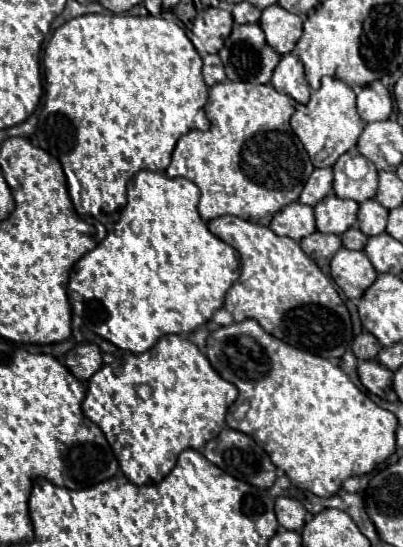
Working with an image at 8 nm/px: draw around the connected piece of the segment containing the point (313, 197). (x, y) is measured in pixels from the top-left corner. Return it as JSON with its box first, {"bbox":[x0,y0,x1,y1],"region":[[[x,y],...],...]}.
{"bbox":[299,168,333,206],"region":[[[315,168],[299,196],[299,202],[307,204],[307,206],[315,206],[321,198],[325,198],[331,192],[331,188],[333,188],[331,182],[333,182],[331,168]]]}

